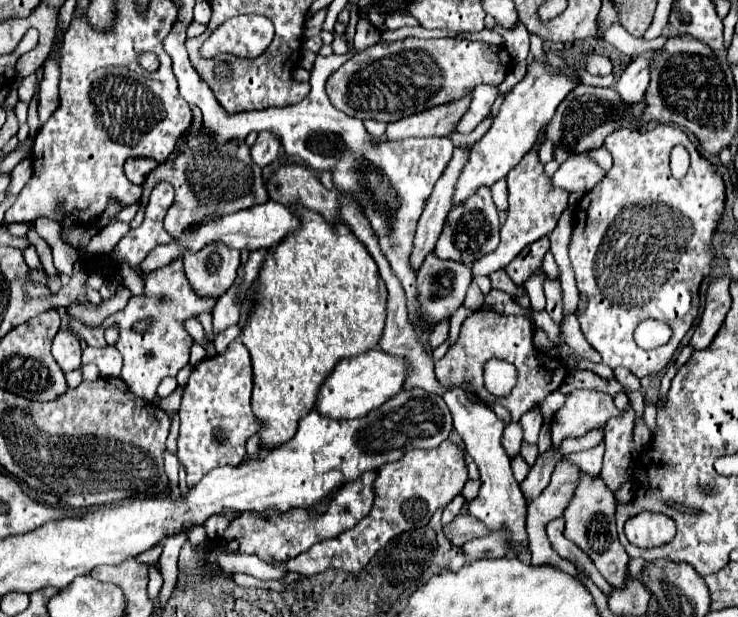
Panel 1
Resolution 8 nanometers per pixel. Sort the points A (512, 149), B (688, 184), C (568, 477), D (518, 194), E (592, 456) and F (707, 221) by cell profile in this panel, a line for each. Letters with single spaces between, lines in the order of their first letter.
A
B F
C
D
E

